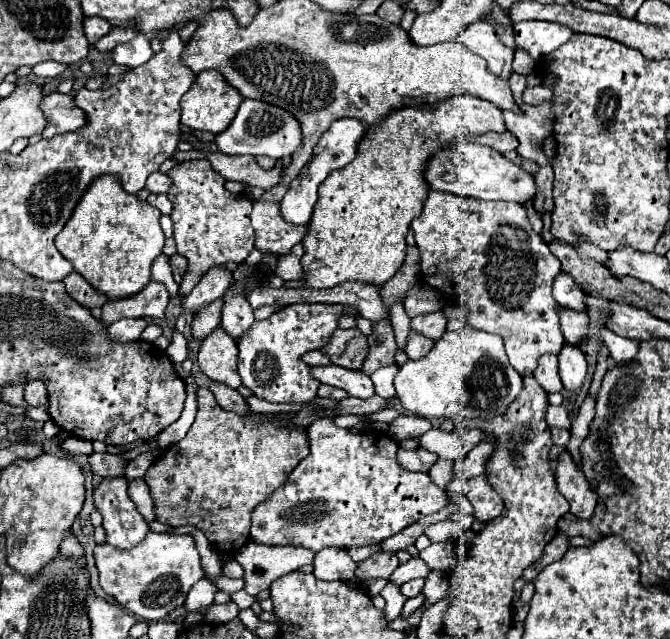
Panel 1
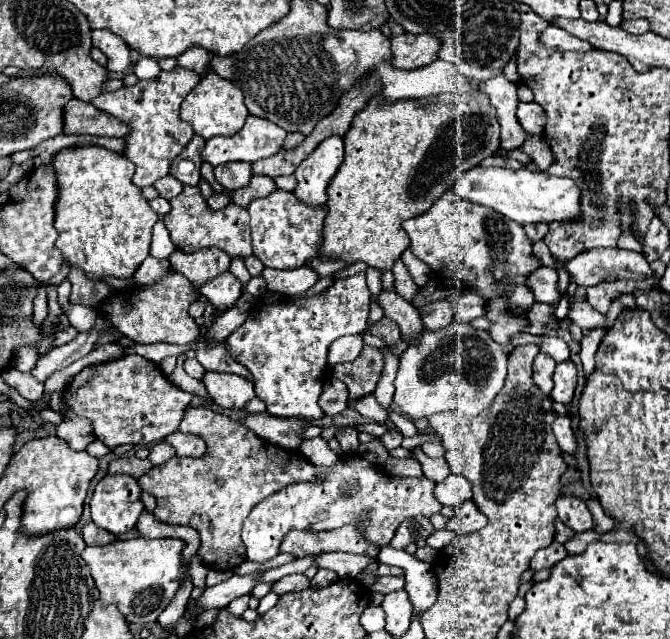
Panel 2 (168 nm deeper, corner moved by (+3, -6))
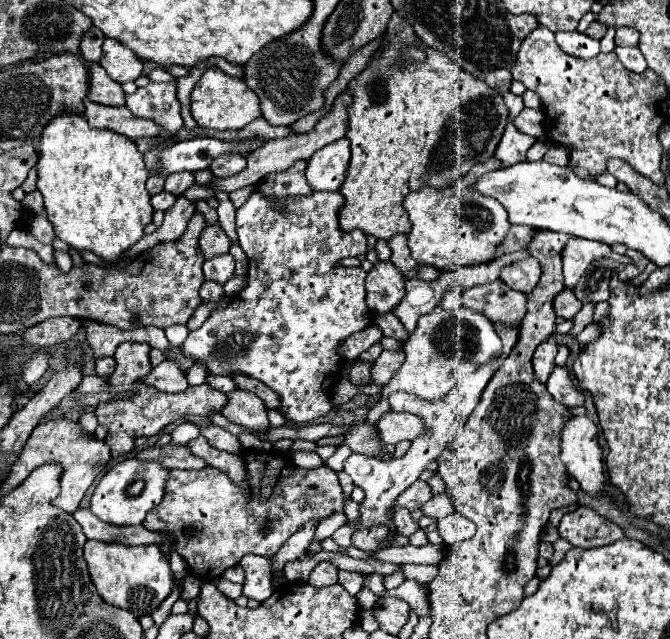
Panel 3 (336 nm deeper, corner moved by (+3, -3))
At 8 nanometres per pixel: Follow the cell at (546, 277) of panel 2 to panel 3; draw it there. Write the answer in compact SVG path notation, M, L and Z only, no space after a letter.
M525 258L515 264L509 264L501 270L501 280L513 290L529 294L541 278L541 264L537 258Z

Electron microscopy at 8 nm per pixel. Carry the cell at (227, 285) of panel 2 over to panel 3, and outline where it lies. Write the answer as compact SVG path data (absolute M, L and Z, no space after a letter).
M225 254L225 256L217 256L213 260L205 260L203 274L205 274L205 280L213 280L223 286L227 280L231 280L235 276L233 256Z

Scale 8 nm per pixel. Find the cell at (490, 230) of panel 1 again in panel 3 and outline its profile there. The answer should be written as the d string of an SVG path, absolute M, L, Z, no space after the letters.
M461 182L443 190L423 188L405 198L405 210L409 214L411 232L407 244L417 264L431 264L439 270L485 264L497 258L497 248L503 244L511 224L505 208L493 200L477 194L471 186Z

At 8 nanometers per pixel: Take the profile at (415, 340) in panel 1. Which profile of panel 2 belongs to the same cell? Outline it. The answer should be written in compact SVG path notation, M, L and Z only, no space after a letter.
M381 289L375 299L383 309L383 315L393 319L401 327L401 335L405 335L409 343L417 343L423 331L419 311L411 307L411 303L405 303L405 299L401 299L401 295L397 295L395 289Z

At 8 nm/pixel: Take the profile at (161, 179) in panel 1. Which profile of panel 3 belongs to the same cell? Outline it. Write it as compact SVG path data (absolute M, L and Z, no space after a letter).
M177 172L177 174L169 174L165 178L165 192L171 192L175 196L181 196L189 186L195 184L195 178L191 172Z

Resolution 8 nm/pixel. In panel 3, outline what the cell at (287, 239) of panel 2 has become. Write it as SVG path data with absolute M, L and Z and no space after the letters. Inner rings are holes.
M253 192L237 210L237 234L239 246L249 258L249 282L225 310L213 312L203 326L191 332L181 344L183 354L205 362L209 374L231 376L239 372L267 384L281 400L281 414L293 424L311 424L333 410L329 390L333 378L338 376L339 380L338 372L342 369L337 344L373 322L373 312L365 304L367 272L363 268L335 266L341 258L367 252L367 238L361 230L349 234L339 230L337 212L343 202L339 192L313 192L309 196L289 196L285 208L279 210L267 196ZM311 310L333 310L333 314L327 316Z

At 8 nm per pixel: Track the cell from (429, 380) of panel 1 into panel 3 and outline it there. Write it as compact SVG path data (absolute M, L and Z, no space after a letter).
M435 308L433 312L419 318L417 330L403 344L403 350L407 358L399 368L399 372L383 388L381 396L387 398L391 392L403 390L423 400L437 402L453 388L453 384L459 378L473 374L479 368L479 364L497 360L501 356L503 344L489 320L483 318L483 330L481 330L455 318L451 312L445 312L443 308Z

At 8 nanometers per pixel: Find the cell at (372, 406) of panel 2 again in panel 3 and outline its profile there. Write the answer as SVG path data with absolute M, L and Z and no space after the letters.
M389 410L379 418L377 430L385 444L397 444L401 440L417 438L423 432L423 424L415 414Z

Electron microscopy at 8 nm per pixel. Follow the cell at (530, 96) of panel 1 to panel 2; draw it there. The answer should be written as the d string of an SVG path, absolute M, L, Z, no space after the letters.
M519 103L517 119L529 135L541 135L545 129L545 111L537 103Z

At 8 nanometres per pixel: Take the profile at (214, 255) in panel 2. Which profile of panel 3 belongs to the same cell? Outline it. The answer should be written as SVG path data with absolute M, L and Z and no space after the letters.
M219 224L203 228L203 232L199 236L199 250L205 260L211 260L213 256L221 256L221 254L229 252L229 248L231 248L231 242Z

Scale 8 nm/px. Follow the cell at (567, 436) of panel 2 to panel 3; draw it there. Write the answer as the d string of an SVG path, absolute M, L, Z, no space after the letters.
M587 416L569 418L561 428L561 460L567 466L569 474L579 480L581 488L595 496L603 492L605 476L603 476L603 462L601 462L601 448L597 444L597 426Z

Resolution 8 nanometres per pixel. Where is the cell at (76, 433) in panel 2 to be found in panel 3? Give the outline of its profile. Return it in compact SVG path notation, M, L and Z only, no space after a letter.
M87 412L79 418L79 426L87 432L87 436L93 436L95 434L95 428L97 428L97 418L93 412Z

